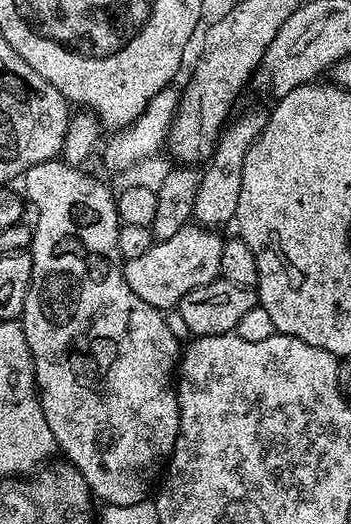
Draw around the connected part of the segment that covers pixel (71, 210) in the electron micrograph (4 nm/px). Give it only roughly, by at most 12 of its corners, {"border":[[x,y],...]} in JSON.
{"border":[[62,159],[21,324],[58,452],[148,500],[181,341],[125,283],[116,194]]}

